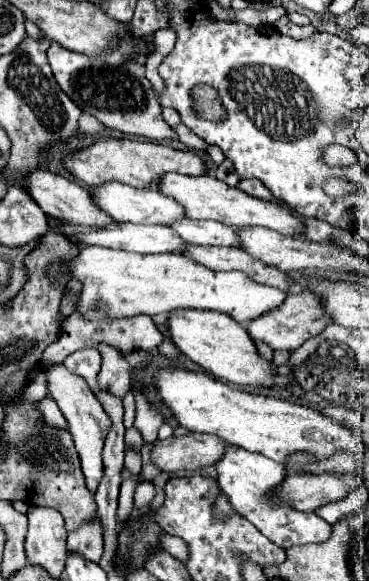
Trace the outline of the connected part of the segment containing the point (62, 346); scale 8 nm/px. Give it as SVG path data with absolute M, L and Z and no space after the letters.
M74 310L68 316L68 320L64 322L64 332L62 332L60 340L48 346L43 352L42 365L47 366L63 362L74 350L88 348L96 342L106 342L106 344L118 348L122 354L128 356L134 350L146 350L148 352L148 350L158 348L158 344L162 344L162 334L156 328L156 324L152 322L152 318L142 316L142 314L140 314L140 318L118 318L118 320L108 318L108 322L88 322L86 318L80 318L80 314L76 314L76 310Z

